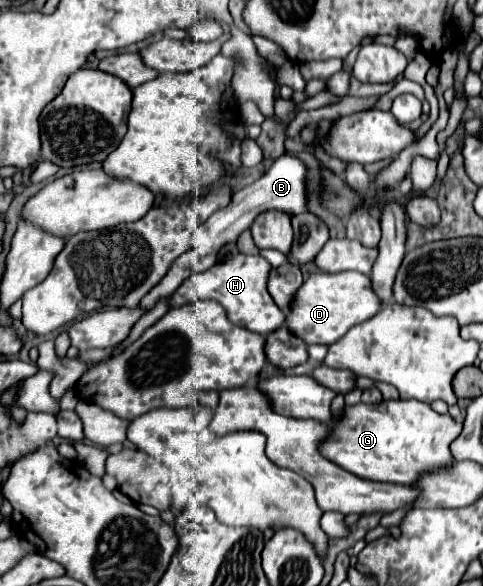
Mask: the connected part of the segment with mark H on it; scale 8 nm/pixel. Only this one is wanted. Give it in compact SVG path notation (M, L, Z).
M236 255L228 261L218 261L204 273L194 273L188 277L172 295L170 307L180 307L192 301L204 301L214 299L220 305L224 305L228 319L244 327L248 331L268 335L284 325L284 313L278 309L278 305L272 301L268 293L268 271L272 271L272 265L262 255Z

